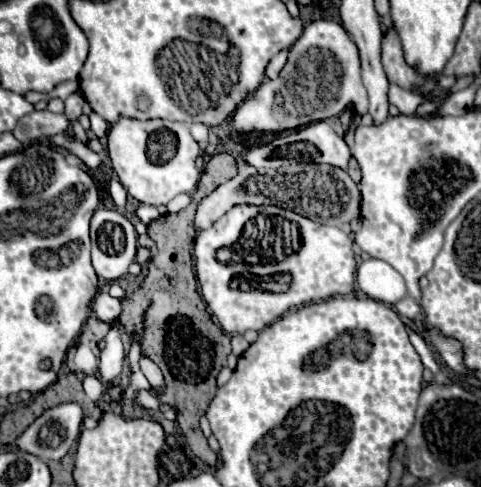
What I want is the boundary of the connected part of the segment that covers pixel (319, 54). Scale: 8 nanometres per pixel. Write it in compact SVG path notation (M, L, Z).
M317 20L303 28L303 34L289 50L289 60L281 74L275 80L263 80L255 94L235 110L231 134L243 142L251 132L277 134L289 128L303 128L311 122L333 118L345 108L355 108L360 115L368 113L369 109L361 80L359 50L341 24Z

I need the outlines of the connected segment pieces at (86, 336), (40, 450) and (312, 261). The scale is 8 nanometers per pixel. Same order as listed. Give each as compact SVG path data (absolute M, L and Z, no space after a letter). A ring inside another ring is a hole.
M91 312L82 330L84 331L73 345L76 347L68 350L66 364L72 372L93 376L98 371L100 362L97 344L105 338L109 326Z
M75 402L49 408L23 430L15 444L43 460L61 460L79 438L81 422L83 408Z
M251 204L233 206L211 228L197 232L193 240L193 258L195 258L195 274L201 286L201 296L211 308L219 326L231 336L245 334L247 330L261 330L273 324L289 310L301 308L311 302L327 300L331 296L345 296L355 290L357 262L351 238L335 226L317 224L309 218L303 218L291 210L283 210L277 206L251 206ZM267 218L271 220L269 228L265 226ZM223 246L235 250L231 264L221 264L215 258L215 252Z

